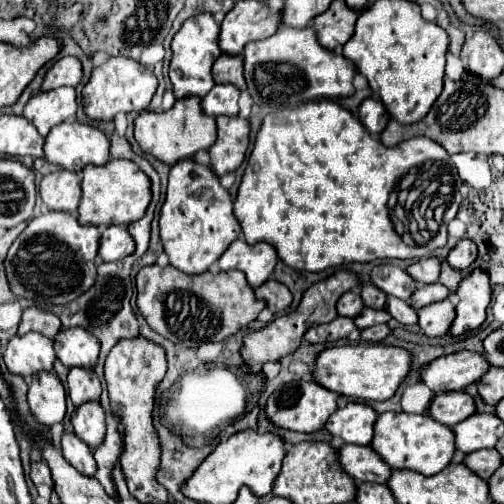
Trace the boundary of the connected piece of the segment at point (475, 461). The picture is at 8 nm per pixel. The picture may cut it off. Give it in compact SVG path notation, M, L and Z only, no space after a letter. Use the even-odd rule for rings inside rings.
M487 448L487 450L477 450L467 454L463 464L467 464L475 474L489 480L489 476L493 476L493 472L503 464L503 460L495 448Z

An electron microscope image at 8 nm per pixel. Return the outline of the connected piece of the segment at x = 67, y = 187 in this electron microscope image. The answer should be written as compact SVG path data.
M59 170L47 174L39 184L39 194L49 210L57 212L77 212L81 200L81 178L75 172Z

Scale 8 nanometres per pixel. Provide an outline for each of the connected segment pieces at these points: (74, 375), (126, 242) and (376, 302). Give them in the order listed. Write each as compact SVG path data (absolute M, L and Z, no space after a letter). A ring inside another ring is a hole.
M71 368L67 386L69 386L69 398L75 408L89 400L99 400L101 396L101 382L93 370Z
M109 226L103 230L101 242L99 242L99 258L103 262L121 260L129 256L133 250L135 250L135 242L127 230L119 226Z
M373 282L361 286L361 292L359 292L359 294L361 294L365 306L369 306L369 308L385 308L387 296L385 296L385 292L381 292L379 288L375 288Z

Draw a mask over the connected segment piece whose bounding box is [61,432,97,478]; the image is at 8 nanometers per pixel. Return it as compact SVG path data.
M63 434L63 458L75 468L79 470L81 474L93 478L97 474L97 462L93 458L93 450L83 442L79 440L75 434Z

